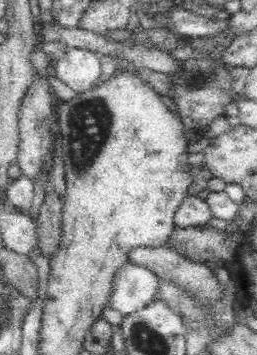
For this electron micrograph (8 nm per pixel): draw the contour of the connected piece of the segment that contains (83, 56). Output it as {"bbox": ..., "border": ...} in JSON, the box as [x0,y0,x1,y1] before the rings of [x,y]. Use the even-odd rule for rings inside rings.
{"bbox":[53,47,100,95],"border":[[[67,47],[62,59],[53,65],[53,75],[78,95],[94,87],[100,73],[98,55],[86,49]]]}

